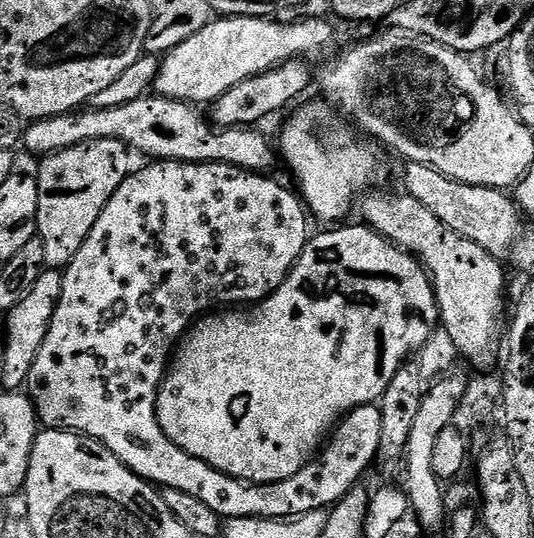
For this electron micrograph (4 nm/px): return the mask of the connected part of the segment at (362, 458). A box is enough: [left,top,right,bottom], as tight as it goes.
[25,161,381,520]

